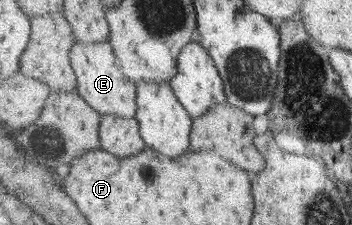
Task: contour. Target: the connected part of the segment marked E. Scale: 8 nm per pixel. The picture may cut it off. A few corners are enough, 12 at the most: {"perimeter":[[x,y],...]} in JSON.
{"perimeter":[[76,43],[78,91],[101,115],[136,118],[137,84],[112,45]]}

